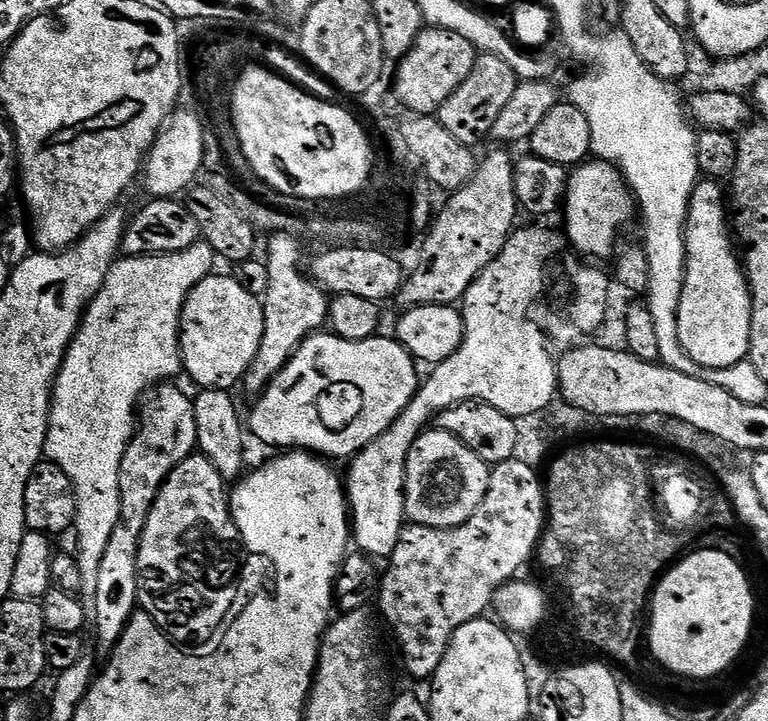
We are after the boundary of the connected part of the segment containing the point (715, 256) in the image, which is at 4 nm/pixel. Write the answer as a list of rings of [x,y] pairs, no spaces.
[[[700,182],[692,192],[686,225],[684,289],[676,315],[684,355],[693,365],[701,364],[704,368],[732,368],[743,356],[745,359],[749,355],[752,333],[748,281],[730,235],[729,217],[728,220],[724,217],[726,196],[720,193],[720,188],[716,182]]]

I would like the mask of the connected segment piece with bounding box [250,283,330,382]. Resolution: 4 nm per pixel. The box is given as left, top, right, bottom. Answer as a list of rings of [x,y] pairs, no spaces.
[[[312,283],[309,288],[268,288],[268,294],[263,297],[262,303],[264,305],[264,337],[260,343],[260,353],[257,354],[256,361],[252,364],[250,376],[251,379],[267,382],[283,368],[288,357],[300,347],[303,340],[307,340],[310,334],[325,327],[330,300]]]

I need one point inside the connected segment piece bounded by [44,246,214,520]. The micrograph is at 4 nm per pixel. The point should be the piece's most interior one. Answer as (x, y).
(138, 311)

